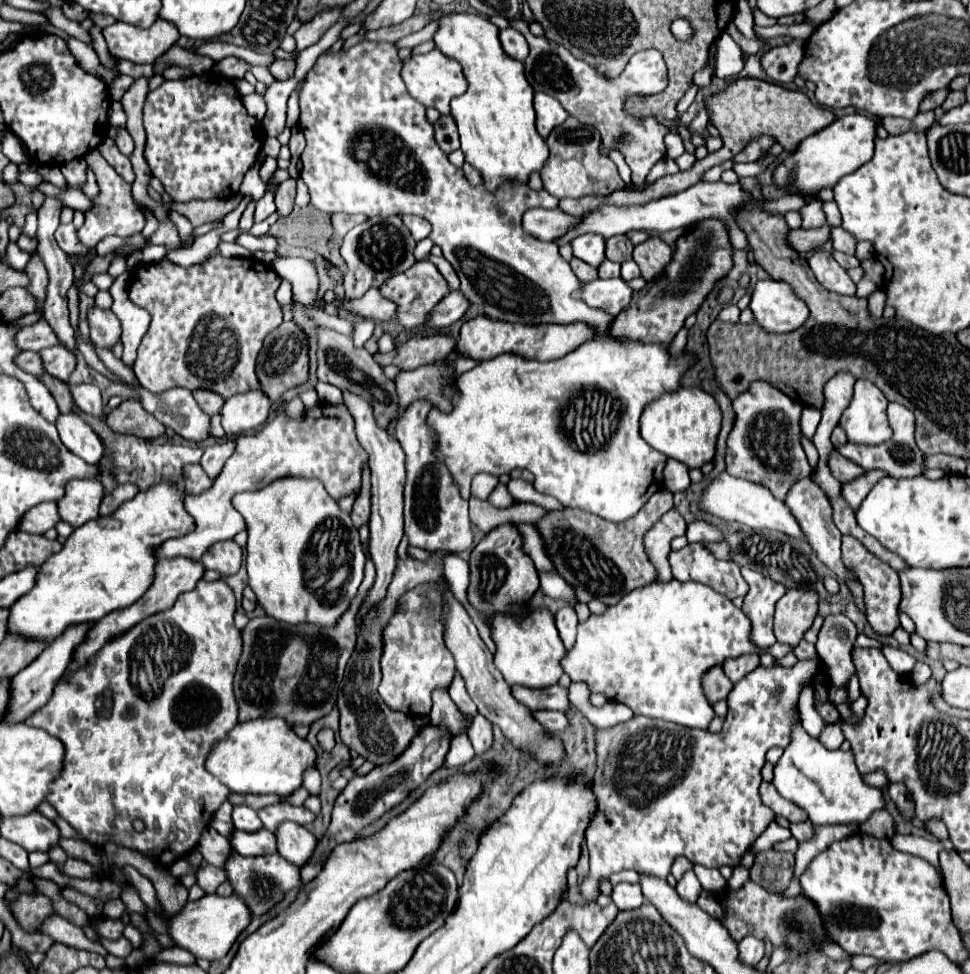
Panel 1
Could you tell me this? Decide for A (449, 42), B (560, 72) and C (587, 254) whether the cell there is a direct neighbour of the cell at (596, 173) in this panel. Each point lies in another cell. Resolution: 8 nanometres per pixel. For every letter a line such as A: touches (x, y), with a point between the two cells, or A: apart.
A: touches (548, 155)
B: touches (587, 124)
C: apart

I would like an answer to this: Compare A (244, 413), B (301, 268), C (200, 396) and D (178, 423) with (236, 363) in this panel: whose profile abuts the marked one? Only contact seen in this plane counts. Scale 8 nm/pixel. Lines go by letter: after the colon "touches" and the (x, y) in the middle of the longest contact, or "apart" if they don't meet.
A: touches (242, 392)
B: touches (276, 271)
C: touches (211, 389)
D: touches (166, 389)

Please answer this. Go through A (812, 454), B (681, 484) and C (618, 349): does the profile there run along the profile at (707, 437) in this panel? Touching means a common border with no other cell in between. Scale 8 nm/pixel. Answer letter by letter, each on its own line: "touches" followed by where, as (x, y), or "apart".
A: apart
B: touches (679, 461)
C: touches (641, 416)

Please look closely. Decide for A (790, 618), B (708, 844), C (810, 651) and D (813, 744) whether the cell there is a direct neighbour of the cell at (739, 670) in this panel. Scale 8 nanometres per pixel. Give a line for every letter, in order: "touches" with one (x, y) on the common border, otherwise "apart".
A: apart
B: touches (745, 675)
C: apart
D: apart

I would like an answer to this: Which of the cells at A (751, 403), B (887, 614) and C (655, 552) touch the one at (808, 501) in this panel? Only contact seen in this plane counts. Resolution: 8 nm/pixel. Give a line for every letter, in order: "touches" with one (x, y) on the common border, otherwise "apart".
A: touches (793, 483)
B: touches (840, 552)
C: apart

